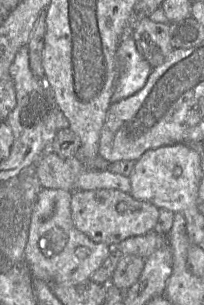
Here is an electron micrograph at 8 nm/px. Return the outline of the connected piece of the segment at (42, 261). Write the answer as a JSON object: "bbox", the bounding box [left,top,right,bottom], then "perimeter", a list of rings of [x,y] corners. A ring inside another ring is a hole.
{"bbox":[24,188,113,284],"perimeter":[[[42,188],[31,207],[24,263],[34,279],[42,279],[49,284],[87,281],[113,249],[106,243],[92,241],[75,227],[70,208],[72,192]]]}

